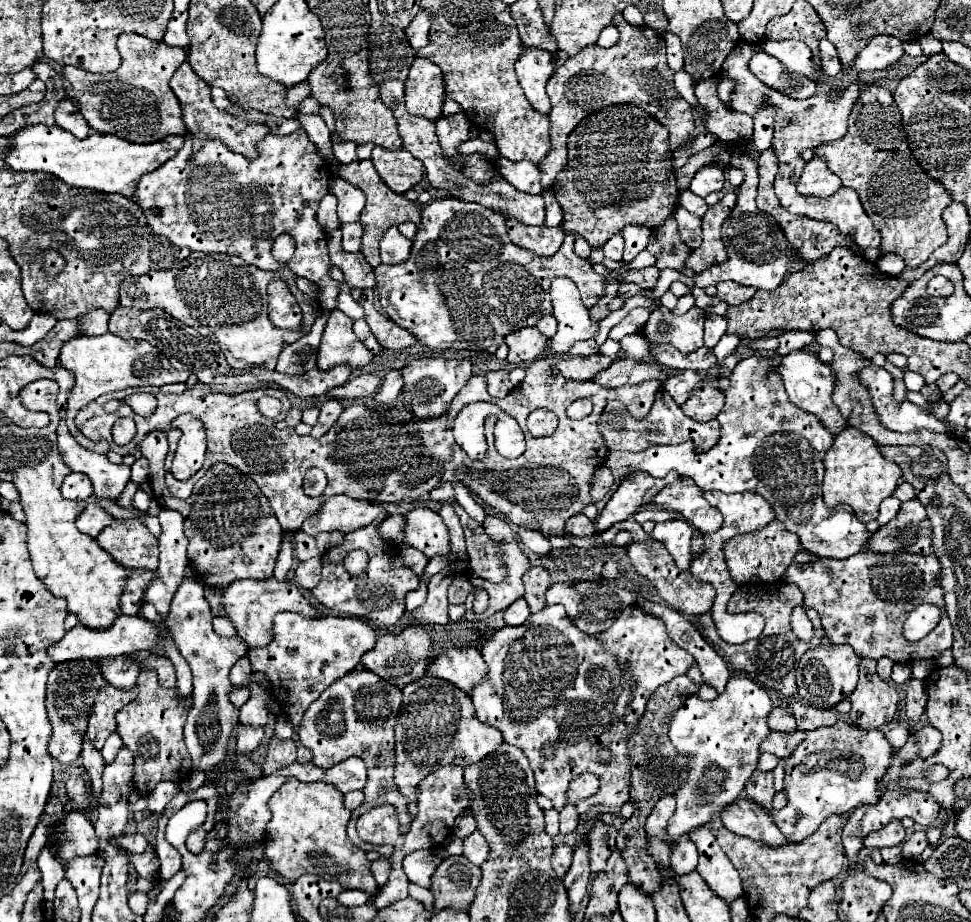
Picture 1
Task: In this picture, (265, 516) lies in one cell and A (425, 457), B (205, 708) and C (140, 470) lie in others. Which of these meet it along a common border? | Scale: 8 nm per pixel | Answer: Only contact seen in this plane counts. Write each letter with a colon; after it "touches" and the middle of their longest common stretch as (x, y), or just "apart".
A: touches (254, 482)
B: touches (199, 580)
C: touches (148, 466)

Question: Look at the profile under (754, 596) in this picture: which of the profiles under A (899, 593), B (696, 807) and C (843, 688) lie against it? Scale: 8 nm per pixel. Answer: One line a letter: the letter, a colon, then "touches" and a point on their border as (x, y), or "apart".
A: touches (819, 618)
B: touches (754, 681)
C: touches (798, 663)

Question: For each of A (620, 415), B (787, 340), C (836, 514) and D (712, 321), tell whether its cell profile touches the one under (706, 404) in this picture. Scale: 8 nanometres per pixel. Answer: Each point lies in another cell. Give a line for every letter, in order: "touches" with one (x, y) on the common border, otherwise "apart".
A: touches (693, 418)
B: apart
C: touches (723, 405)
D: apart

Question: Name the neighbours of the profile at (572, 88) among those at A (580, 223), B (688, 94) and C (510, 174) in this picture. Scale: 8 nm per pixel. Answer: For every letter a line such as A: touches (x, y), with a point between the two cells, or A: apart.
A: touches (606, 107)
B: touches (679, 93)
C: touches (540, 177)

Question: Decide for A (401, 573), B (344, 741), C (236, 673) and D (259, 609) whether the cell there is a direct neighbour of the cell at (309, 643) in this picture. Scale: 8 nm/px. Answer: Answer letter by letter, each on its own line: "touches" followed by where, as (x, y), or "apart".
A: touches (362, 619)
B: touches (307, 709)
C: touches (249, 661)
D: touches (273, 624)

